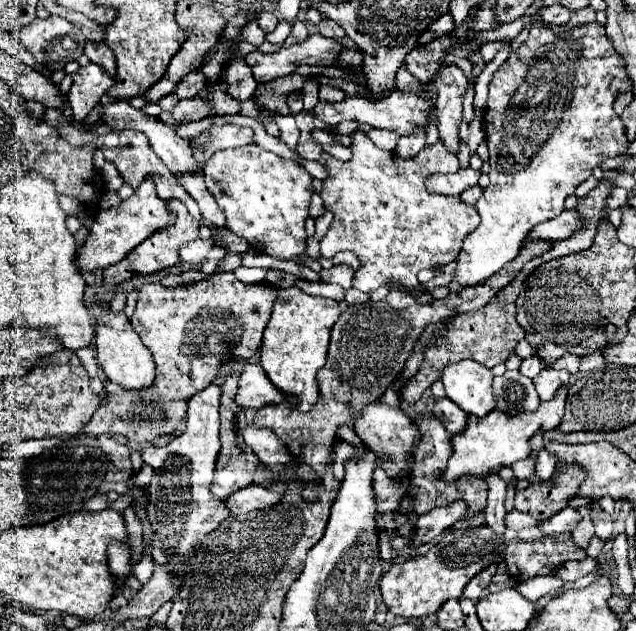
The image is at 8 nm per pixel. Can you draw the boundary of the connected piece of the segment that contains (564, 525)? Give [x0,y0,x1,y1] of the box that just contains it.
[536,508,580,534]

